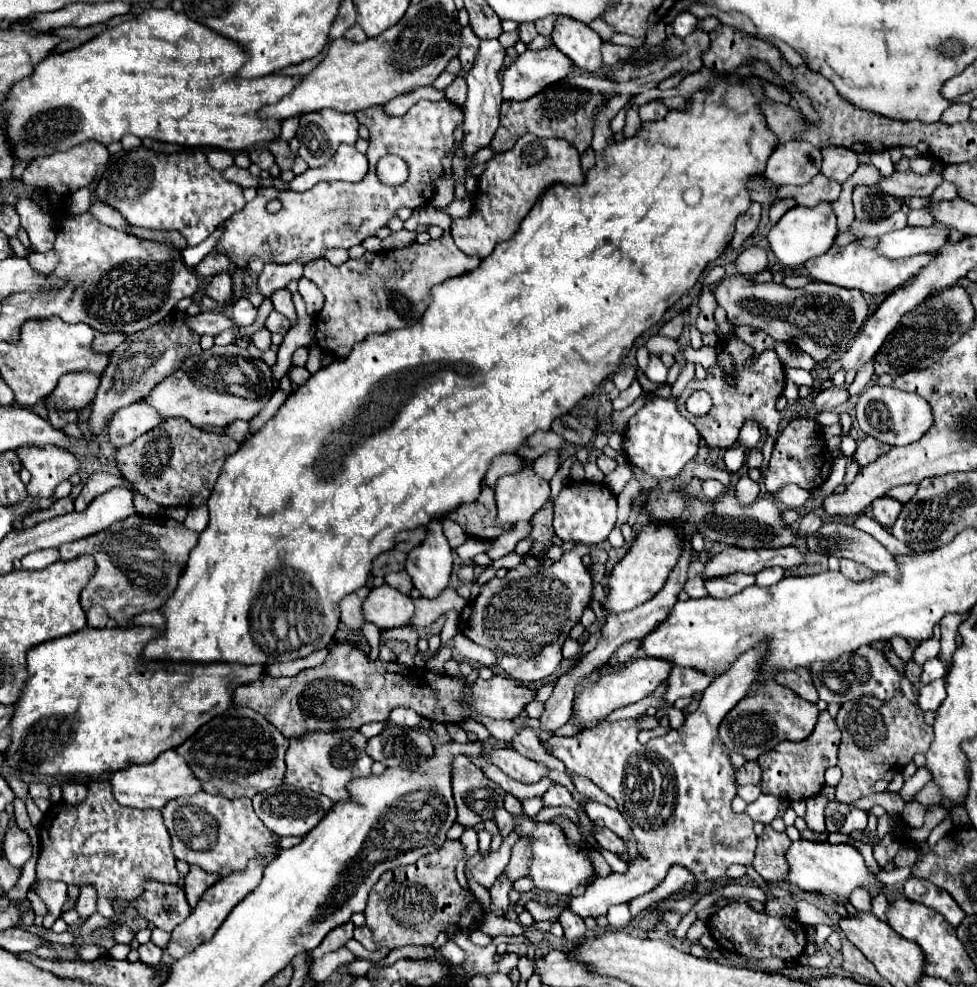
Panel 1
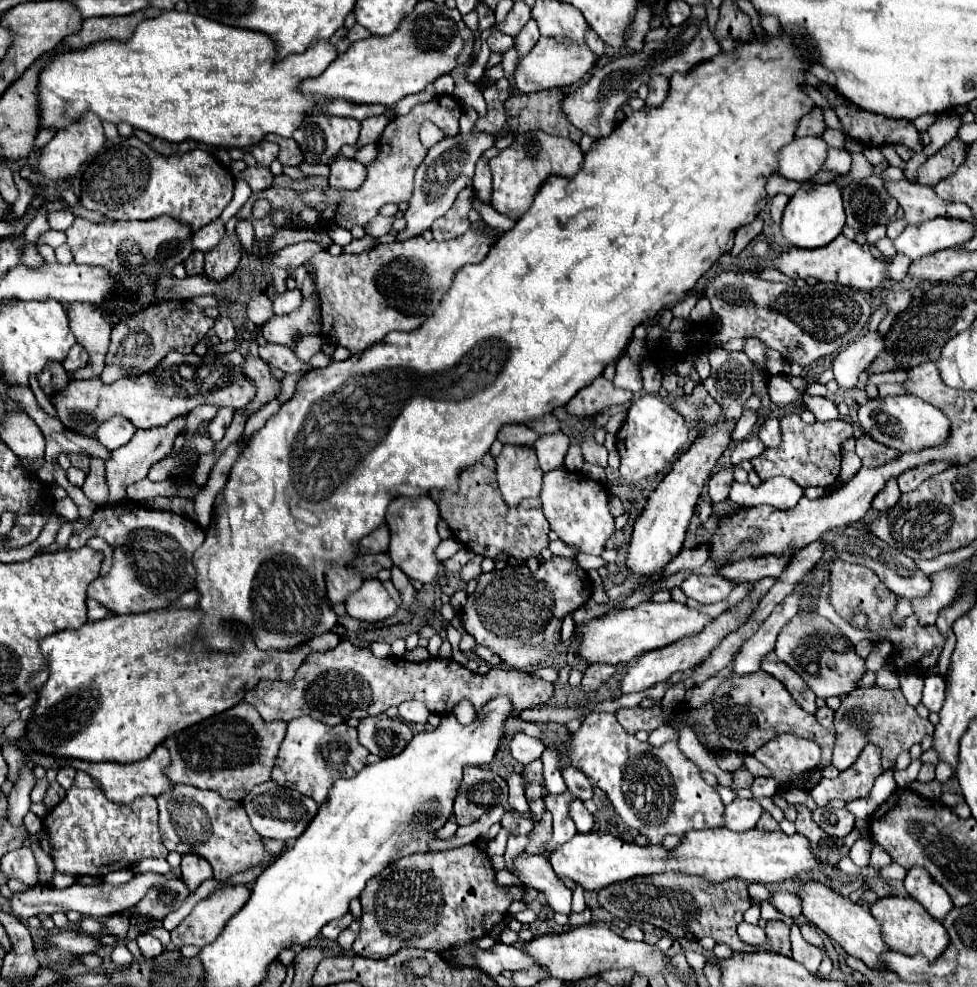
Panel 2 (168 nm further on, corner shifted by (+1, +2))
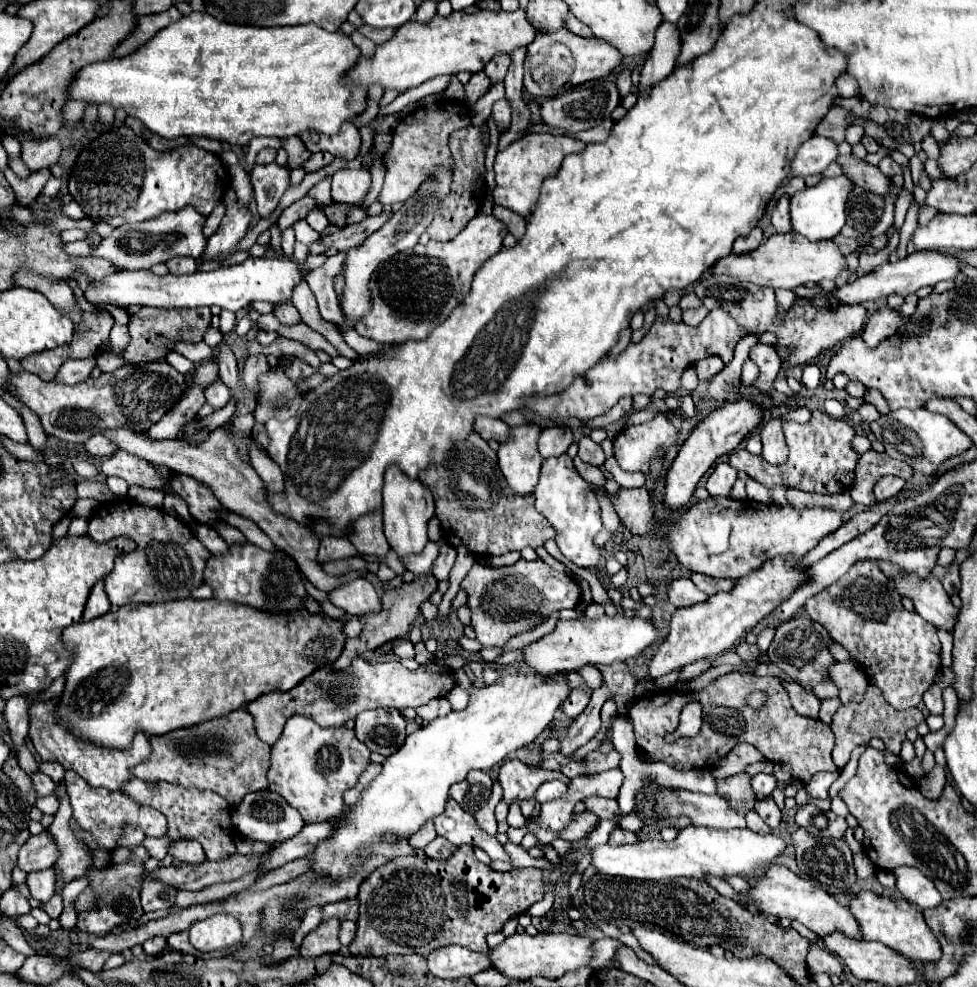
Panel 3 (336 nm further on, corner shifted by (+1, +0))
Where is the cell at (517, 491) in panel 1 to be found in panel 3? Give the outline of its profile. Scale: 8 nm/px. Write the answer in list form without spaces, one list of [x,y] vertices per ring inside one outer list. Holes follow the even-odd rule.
[[[535,423],[517,425],[511,427],[511,439],[499,445],[499,469],[517,495],[531,495],[539,481],[543,461],[537,451],[539,433],[541,427]]]

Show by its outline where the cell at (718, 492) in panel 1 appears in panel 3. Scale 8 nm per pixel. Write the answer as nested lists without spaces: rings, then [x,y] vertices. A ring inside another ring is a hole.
[[[717,463],[717,467],[713,469],[713,473],[707,479],[709,495],[727,497],[735,479],[737,479],[737,471],[729,463]]]

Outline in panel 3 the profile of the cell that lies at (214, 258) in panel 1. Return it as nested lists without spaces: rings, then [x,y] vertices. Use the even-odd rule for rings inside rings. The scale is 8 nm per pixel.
[[[175,257],[169,259],[165,265],[171,275],[189,275],[197,271],[197,261],[193,257]]]

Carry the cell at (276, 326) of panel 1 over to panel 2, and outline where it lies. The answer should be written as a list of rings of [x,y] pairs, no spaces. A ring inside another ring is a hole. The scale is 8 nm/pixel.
[[[312,275],[305,278],[301,293],[303,295],[303,305],[295,313],[273,315],[261,327],[261,335],[269,343],[287,345],[287,347],[293,349],[299,337],[321,333],[320,299]]]

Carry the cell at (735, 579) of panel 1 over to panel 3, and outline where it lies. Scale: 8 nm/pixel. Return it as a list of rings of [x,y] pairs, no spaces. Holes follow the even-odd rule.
[[[681,577],[681,579],[675,579],[667,585],[667,595],[669,595],[669,601],[675,605],[675,607],[689,607],[689,605],[695,605],[695,603],[701,603],[705,601],[709,595],[705,595],[703,591],[699,591],[691,579],[687,577]]]

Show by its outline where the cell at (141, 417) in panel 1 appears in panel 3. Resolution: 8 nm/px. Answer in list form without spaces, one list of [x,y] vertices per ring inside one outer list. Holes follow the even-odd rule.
[[[93,435],[87,443],[85,443],[85,449],[93,455],[93,457],[109,457],[117,451],[117,447],[105,437],[105,435]]]

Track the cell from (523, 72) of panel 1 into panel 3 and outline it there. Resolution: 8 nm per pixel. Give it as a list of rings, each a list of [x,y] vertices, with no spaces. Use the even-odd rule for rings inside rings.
[[[561,29],[555,33],[541,33],[527,47],[527,55],[523,63],[525,91],[537,99],[555,97],[585,81],[601,79],[613,73],[621,65],[621,61],[623,61],[623,55],[613,45],[609,45],[605,39],[597,39],[597,37],[585,39],[567,29]]]

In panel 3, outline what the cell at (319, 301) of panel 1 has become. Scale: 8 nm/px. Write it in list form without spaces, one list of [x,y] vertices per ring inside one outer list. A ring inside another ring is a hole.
[[[289,227],[282,231],[282,237],[281,237],[281,245],[282,245],[282,250],[284,254],[290,258],[293,259],[293,251],[294,251],[294,244],[296,242],[295,234],[292,229],[292,227]]]

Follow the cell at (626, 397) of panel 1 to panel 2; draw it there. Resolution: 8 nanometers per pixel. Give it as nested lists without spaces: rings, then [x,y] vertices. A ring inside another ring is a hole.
[[[600,376],[591,385],[581,389],[565,407],[570,415],[583,419],[602,413],[605,407],[629,403],[631,397],[631,391],[615,389],[612,381]]]

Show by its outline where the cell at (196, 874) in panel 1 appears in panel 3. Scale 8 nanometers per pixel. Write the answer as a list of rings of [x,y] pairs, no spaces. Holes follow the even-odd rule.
[[[179,839],[179,843],[173,843],[169,853],[179,859],[181,863],[203,863],[205,861],[205,851],[195,843],[195,839]]]

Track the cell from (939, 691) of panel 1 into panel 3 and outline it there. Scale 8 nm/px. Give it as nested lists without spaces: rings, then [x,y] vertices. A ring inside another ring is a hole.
[[[931,685],[931,689],[925,691],[923,703],[929,709],[931,715],[941,715],[943,713],[943,699],[941,699],[941,689],[937,685]]]

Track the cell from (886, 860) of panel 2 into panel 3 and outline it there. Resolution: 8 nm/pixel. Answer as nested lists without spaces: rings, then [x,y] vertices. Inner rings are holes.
[[[897,867],[893,871],[897,875],[897,889],[903,893],[903,897],[921,909],[931,909],[941,903],[941,895],[919,869],[915,867]]]

